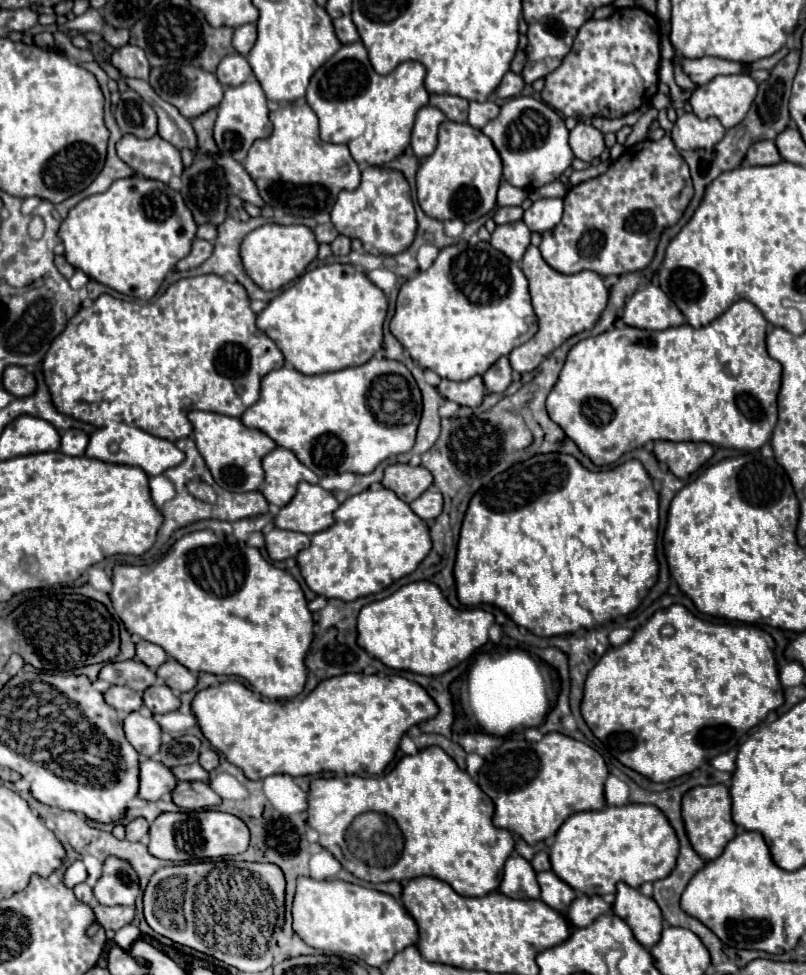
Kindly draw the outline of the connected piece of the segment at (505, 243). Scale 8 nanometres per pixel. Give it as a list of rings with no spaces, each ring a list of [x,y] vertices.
[[[522,220],[496,226],[496,230],[492,232],[490,244],[502,254],[506,254],[512,262],[520,262],[526,248],[530,246],[530,230]]]

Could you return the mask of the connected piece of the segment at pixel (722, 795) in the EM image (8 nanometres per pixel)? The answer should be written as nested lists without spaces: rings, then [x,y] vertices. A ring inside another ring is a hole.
[[[724,784],[714,786],[698,786],[684,794],[682,798],[682,818],[686,824],[688,838],[694,846],[694,850],[704,860],[714,860],[720,856],[724,846],[736,836],[736,824],[732,822],[732,798],[730,790]]]

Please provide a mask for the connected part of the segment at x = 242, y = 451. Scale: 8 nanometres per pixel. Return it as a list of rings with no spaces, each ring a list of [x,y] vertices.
[[[192,410],[188,414],[194,426],[194,442],[202,454],[208,470],[212,472],[216,484],[228,492],[252,492],[264,482],[262,458],[276,448],[276,442],[260,430],[246,428],[240,418],[224,416],[218,412]]]

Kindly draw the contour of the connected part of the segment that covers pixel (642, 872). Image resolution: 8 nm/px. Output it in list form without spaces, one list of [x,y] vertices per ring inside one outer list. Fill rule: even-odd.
[[[624,804],[624,806],[606,806],[598,812],[576,812],[572,814],[558,830],[556,842],[550,848],[552,870],[558,878],[570,884],[574,890],[584,894],[614,894],[618,882],[626,882],[632,888],[640,888],[644,882],[656,882],[668,876],[676,866],[676,856],[680,842],[676,840],[674,828],[668,824],[664,812],[650,804]]]

